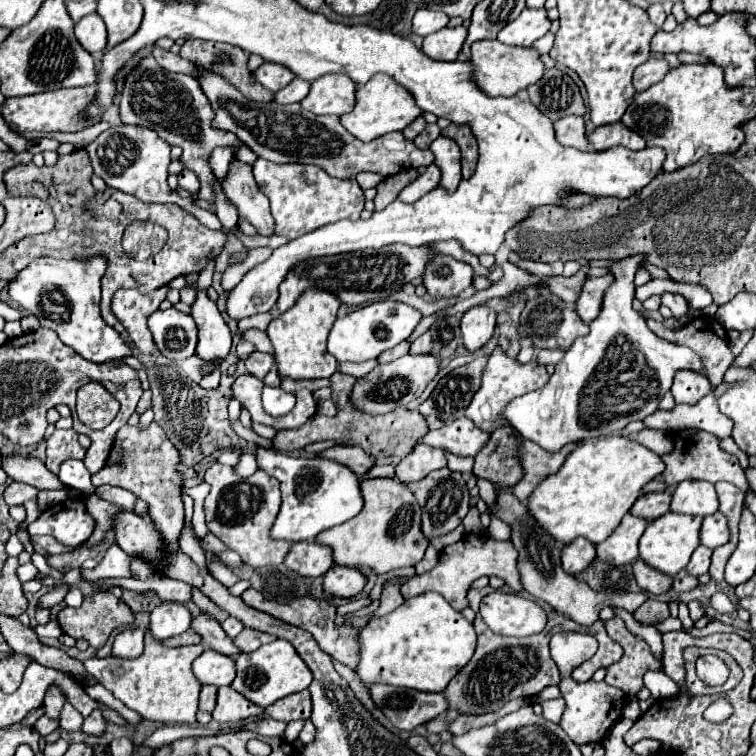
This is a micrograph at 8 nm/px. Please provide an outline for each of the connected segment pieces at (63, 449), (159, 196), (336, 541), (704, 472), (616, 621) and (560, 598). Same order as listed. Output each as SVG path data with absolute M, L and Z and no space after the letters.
M56 429L54 435L46 441L48 443L48 449L46 449L46 467L54 473L58 473L58 465L64 461L64 459L82 459L86 449L80 447L78 443L78 433L74 429Z
M118 125L110 127L100 137L86 147L94 173L106 181L108 187L120 189L124 193L134 195L140 201L150 201L150 203L176 203L196 215L204 225L210 229L222 229L218 217L206 209L200 209L192 203L192 199L182 199L178 193L168 189L166 177L168 177L168 165L170 165L170 145L162 141L156 131L148 127L138 127L138 125Z
M364 479L360 483L364 507L360 515L348 523L330 527L316 537L316 543L328 545L334 555L334 565L340 567L370 567L376 575L386 575L394 569L414 567L428 547L428 539L420 531L420 507L408 487L396 479Z
M684 429L684 431L674 433L672 443L674 443L674 449L670 453L662 455L662 461L666 463L664 473L658 475L656 479L652 479L648 485L644 485L642 493L668 491L668 489L676 487L684 479L706 479L710 483L728 481L728 483L734 483L744 493L750 491L750 485L748 485L748 481L744 477L744 471L742 471L738 459L732 453L726 453L720 447L720 439L716 435L712 435L708 431L700 431L700 429Z
M614 617L614 619L610 619L610 621L604 621L604 627L606 627L608 635L624 649L622 659L616 661L612 667L606 669L606 679L604 679L604 681L606 681L608 685L620 687L626 695L636 695L636 693L644 687L642 677L644 677L646 671L662 671L662 659L656 659L656 657L652 655L650 645L648 645L644 639L632 635L632 633L626 629L626 625L624 625L624 621L622 621L620 617Z
M498 491L494 513L512 525L512 543L520 553L518 571L520 571L520 581L524 591L528 591L536 599L542 599L552 609L560 611L562 615L576 621L578 625L592 625L598 620L598 611L606 605L618 605L628 611L634 611L648 599L646 593L596 593L586 583L564 573L560 565L560 551L556 549L554 539L550 539L550 535L546 535L536 523L532 523L532 517L528 515L526 505L520 503L510 491Z

